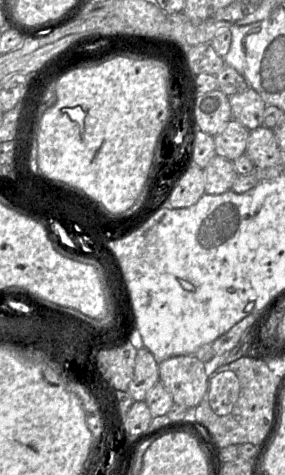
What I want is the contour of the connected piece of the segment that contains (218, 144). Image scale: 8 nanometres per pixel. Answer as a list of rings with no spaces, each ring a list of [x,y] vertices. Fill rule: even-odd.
[[[232,119],[226,128],[214,137],[216,155],[233,161],[246,153],[248,130],[241,122]]]

